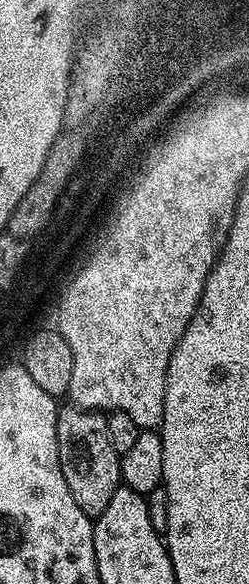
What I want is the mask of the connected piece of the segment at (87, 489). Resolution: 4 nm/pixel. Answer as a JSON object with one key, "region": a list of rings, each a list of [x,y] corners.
{"region":[[[66,403],[58,410],[56,419],[56,443],[60,471],[76,499],[76,507],[91,519],[97,519],[112,495],[122,485],[122,463],[112,439],[108,439],[107,414],[93,409],[79,409],[73,403]]]}

